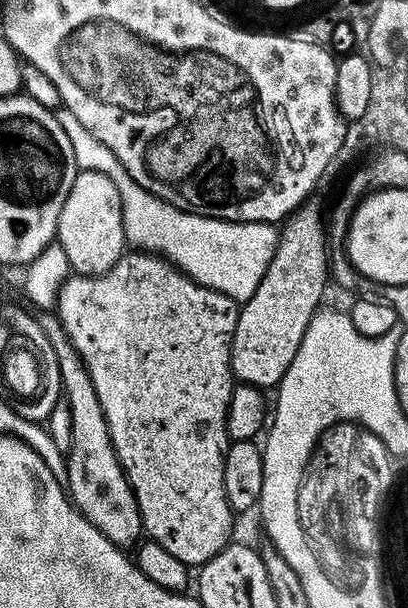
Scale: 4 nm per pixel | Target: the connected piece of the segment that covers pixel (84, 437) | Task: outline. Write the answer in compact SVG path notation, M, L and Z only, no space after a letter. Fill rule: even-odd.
M37 310L34 316L38 325L44 327L46 338L53 346L60 366L62 395L69 405L72 440L66 454L66 490L72 505L116 547L135 548L144 535L142 513L138 509L138 501L134 497L130 481L118 461L114 441L110 441L110 429L106 425L98 393L94 393L90 373L84 367L84 362L80 360L80 354L74 349L74 345L68 340L68 334L58 322L57 316L51 310Z

